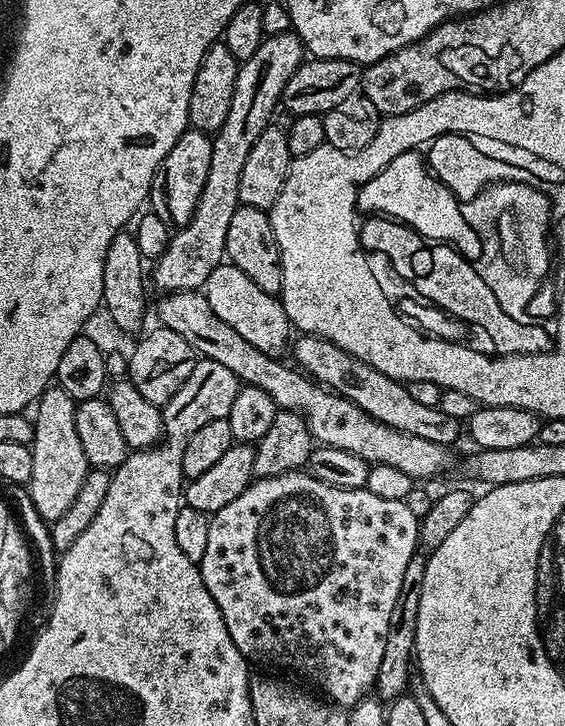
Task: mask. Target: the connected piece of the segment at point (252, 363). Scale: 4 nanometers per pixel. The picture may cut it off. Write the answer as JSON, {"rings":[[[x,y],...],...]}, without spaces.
{"rings":[[[203,291],[170,292],[159,298],[159,323],[163,327],[186,338],[186,342],[190,342],[190,346],[194,346],[194,350],[203,359],[222,362],[222,366],[231,370],[245,385],[266,390],[266,394],[274,398],[277,409],[300,413],[317,445],[329,444],[338,450],[350,450],[350,454],[358,454],[358,458],[362,458],[369,466],[394,466],[412,476],[416,482],[428,482],[424,480],[442,475],[451,466],[449,445],[426,442],[426,438],[414,438],[410,434],[394,430],[381,420],[374,419],[354,402],[316,383],[299,367],[287,368],[283,359],[262,354],[262,350],[254,350],[254,346],[250,346],[250,342],[246,342],[242,334],[236,333],[231,326],[226,326],[226,322],[222,322],[222,318],[218,318],[214,310],[210,310],[210,302]]]}

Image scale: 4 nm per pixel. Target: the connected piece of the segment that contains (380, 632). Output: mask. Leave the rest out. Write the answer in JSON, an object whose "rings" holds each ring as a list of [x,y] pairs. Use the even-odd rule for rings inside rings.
{"rings":[[[301,470],[281,476],[253,479],[248,488],[242,490],[238,498],[234,498],[234,502],[211,513],[206,552],[198,567],[202,582],[206,582],[206,590],[210,590],[210,598],[214,598],[214,602],[222,610],[222,618],[226,622],[226,630],[230,630],[230,638],[234,638],[234,646],[238,646],[245,660],[253,665],[265,664],[268,668],[289,668],[290,671],[305,676],[312,684],[320,683],[321,690],[325,692],[321,693],[331,703],[350,710],[376,687],[378,665],[382,663],[382,654],[386,650],[390,613],[394,610],[394,602],[398,602],[398,590],[402,590],[406,566],[410,566],[410,558],[418,551],[419,544],[420,521],[417,516],[410,514],[410,506],[406,506],[403,500],[380,498],[369,488],[338,490],[338,486],[326,486],[326,482],[318,482],[318,478]]]}

